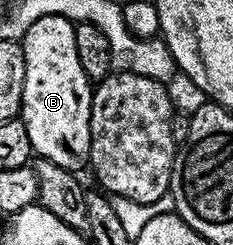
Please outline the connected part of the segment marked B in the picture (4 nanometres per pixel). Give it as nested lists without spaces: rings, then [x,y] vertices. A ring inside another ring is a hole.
[[[43,16],[24,31],[22,43],[26,74],[19,119],[26,126],[26,134],[30,134],[32,151],[37,157],[79,173],[80,167],[88,164],[90,154],[90,110],[94,84],[88,79],[86,70],[82,70],[82,62],[78,62],[78,46],[74,46],[75,33],[76,24],[64,16]]]

